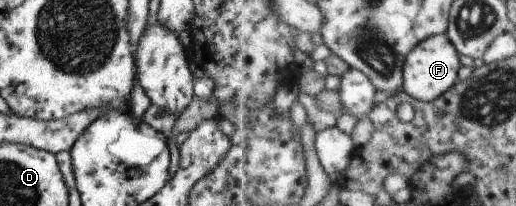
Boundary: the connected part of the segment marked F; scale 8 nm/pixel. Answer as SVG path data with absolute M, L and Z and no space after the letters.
M449 34L435 35L422 42L406 60L404 90L423 102L440 99L460 81L460 69L463 66L460 54Z

